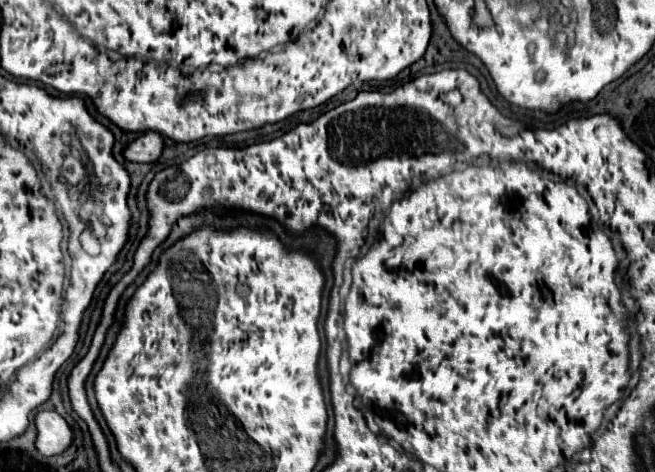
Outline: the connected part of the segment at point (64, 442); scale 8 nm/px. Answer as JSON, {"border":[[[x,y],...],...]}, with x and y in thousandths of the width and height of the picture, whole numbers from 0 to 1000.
{"border":[[[73,869],[58,873],[52,898],[55,898],[52,945],[64,966],[85,966],[107,945],[110,911],[92,877]]]}

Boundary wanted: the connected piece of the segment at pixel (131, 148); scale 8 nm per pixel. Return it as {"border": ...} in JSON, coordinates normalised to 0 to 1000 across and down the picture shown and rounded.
{"border":[[[220,280],[198,301],[186,331],[198,343],[238,343],[247,322],[247,288],[241,280]]]}

